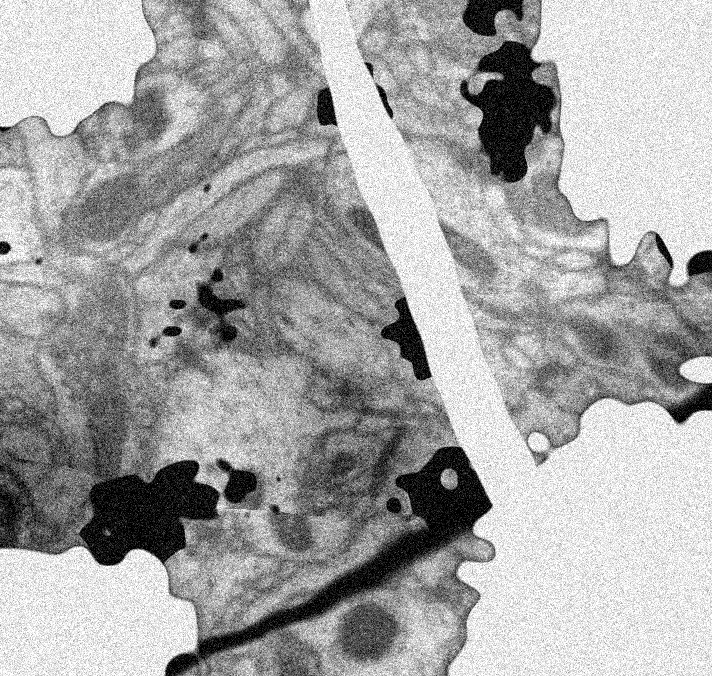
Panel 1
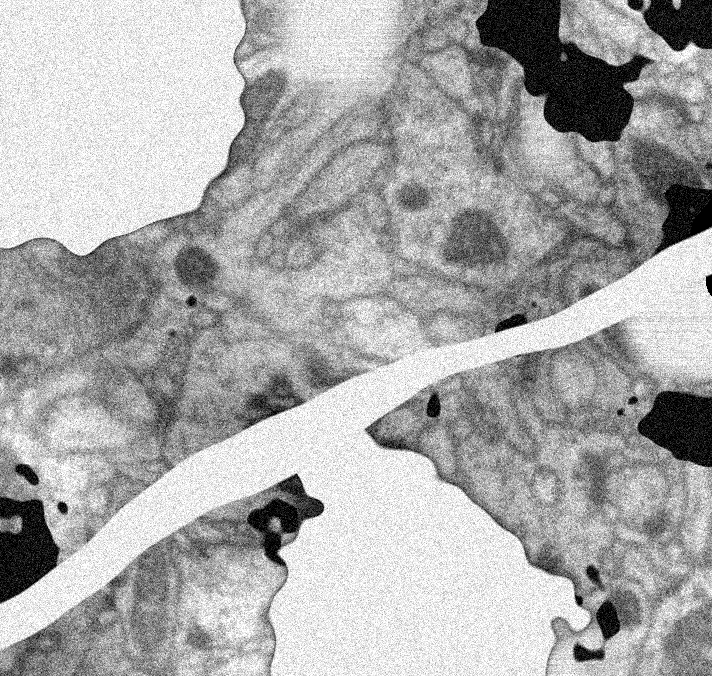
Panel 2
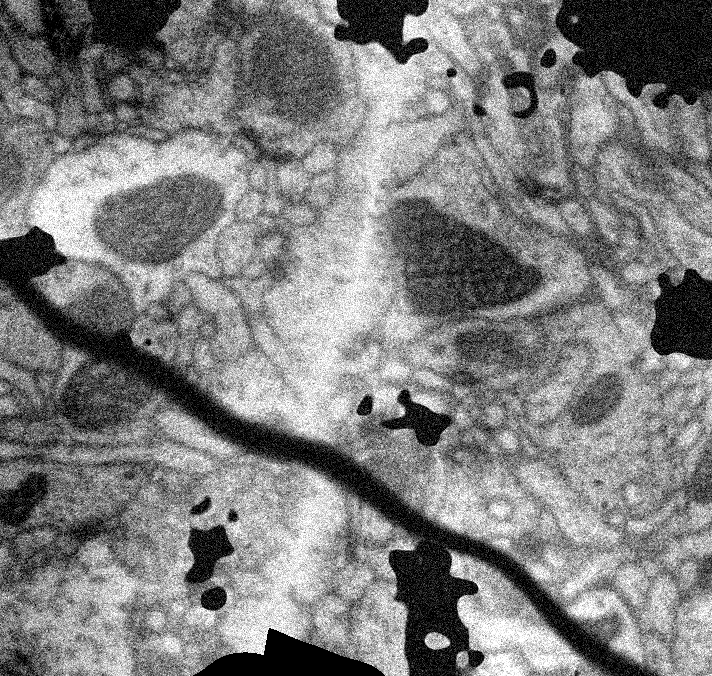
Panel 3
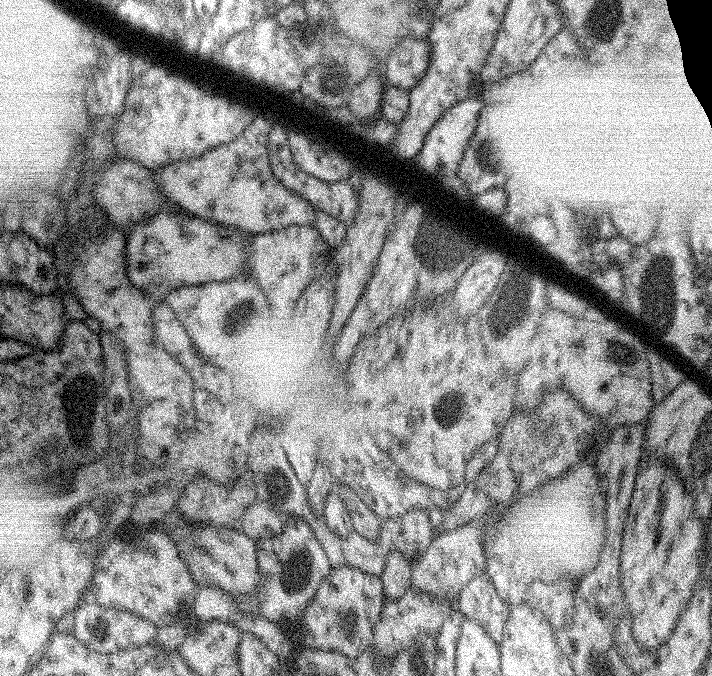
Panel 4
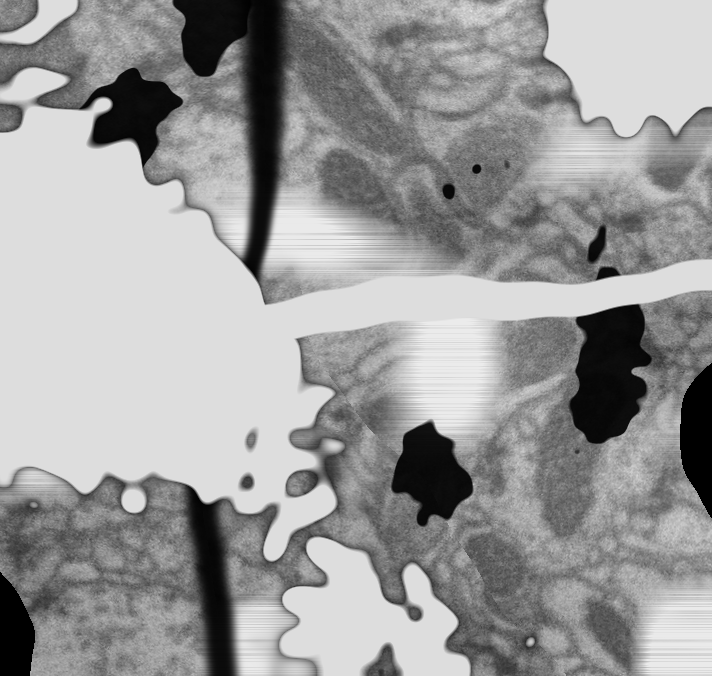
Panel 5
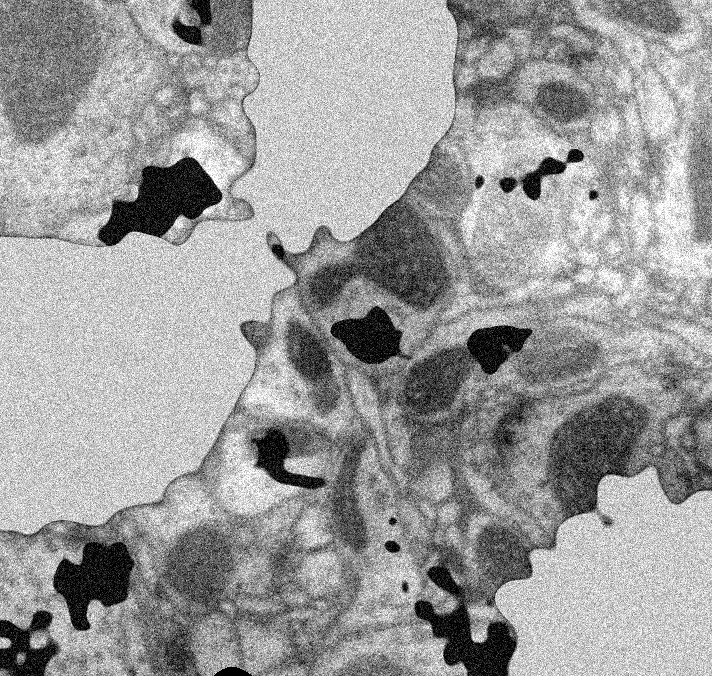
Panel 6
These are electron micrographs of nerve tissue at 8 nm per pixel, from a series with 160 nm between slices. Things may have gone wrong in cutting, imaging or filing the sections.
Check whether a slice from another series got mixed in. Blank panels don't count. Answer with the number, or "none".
4

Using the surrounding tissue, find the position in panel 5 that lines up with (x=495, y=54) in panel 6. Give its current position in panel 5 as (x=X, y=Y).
(x=446, y=42)

